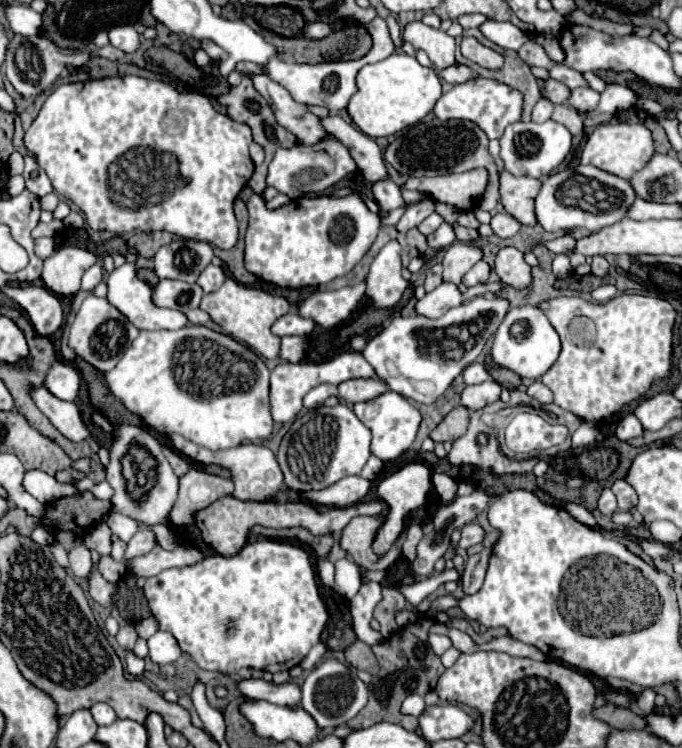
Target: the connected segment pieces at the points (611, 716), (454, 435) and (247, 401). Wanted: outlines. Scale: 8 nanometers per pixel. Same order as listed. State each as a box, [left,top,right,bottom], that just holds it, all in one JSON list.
[[596,705,648,729],[430,407,470,441],[106,325,272,451]]

